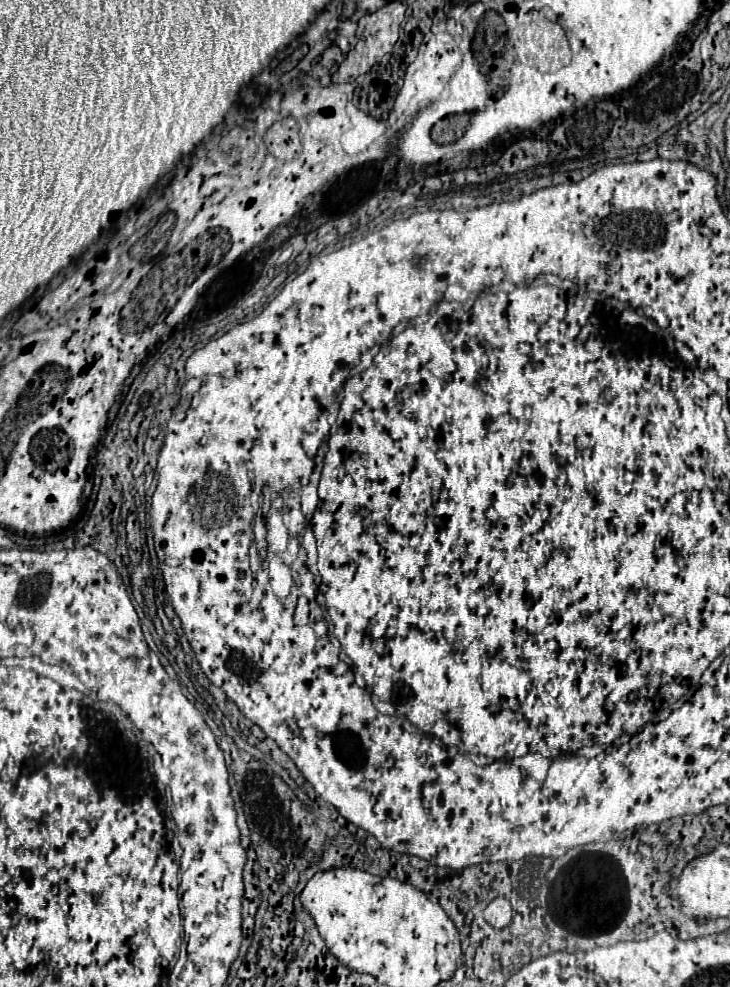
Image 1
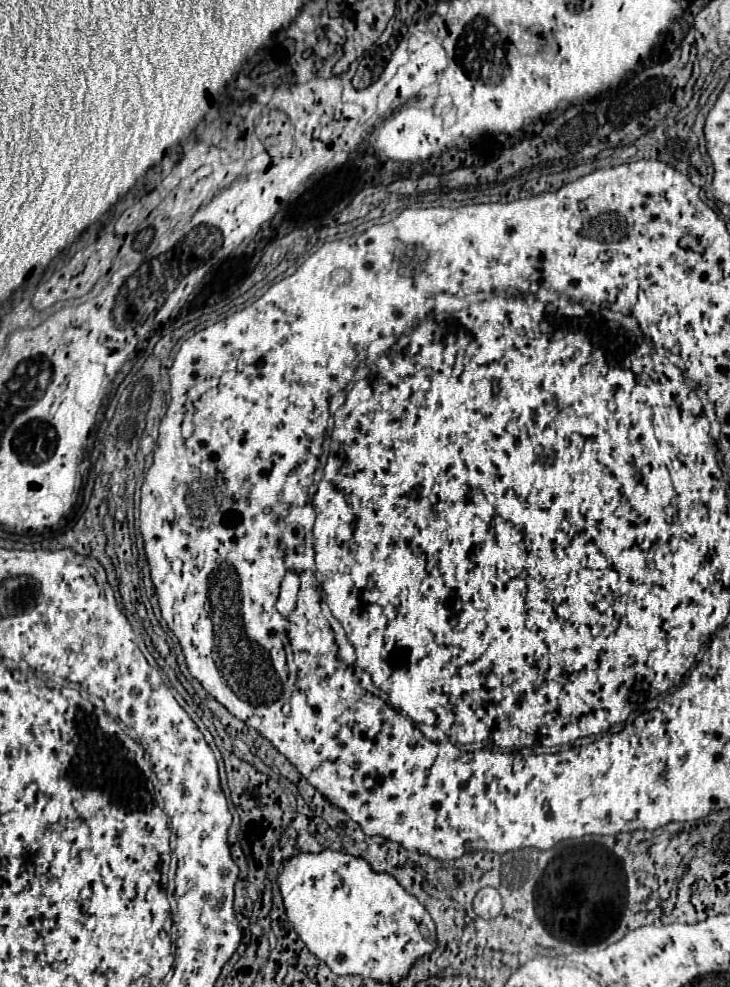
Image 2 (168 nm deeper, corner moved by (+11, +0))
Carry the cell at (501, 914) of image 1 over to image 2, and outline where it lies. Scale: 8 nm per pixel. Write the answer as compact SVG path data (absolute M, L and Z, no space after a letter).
M486 886L486 888L476 892L476 896L474 896L474 912L478 916L490 920L490 918L496 918L500 914L500 910L502 910L502 898L500 898L496 888Z

